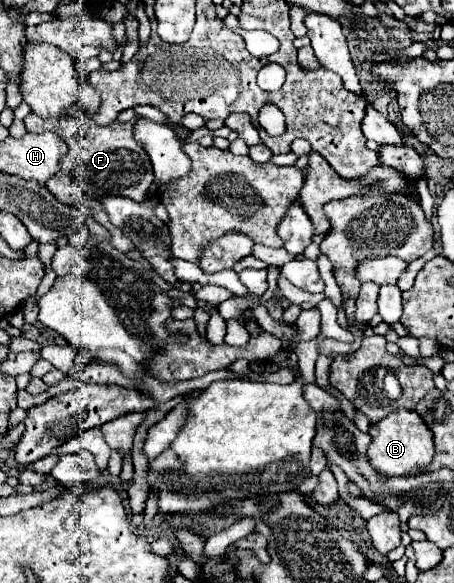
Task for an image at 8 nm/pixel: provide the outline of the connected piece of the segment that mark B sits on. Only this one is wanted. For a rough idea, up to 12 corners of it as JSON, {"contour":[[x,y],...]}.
{"contour":[[397,409],[369,427],[379,475],[413,475],[433,459],[423,419]]}

